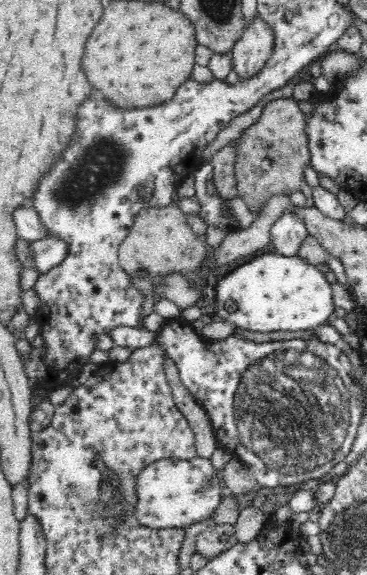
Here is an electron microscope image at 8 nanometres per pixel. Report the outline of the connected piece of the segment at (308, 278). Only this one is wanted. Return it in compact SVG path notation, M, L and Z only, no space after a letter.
M257 254L217 281L215 314L235 328L261 333L308 330L327 324L335 312L332 286L319 266L298 255Z

